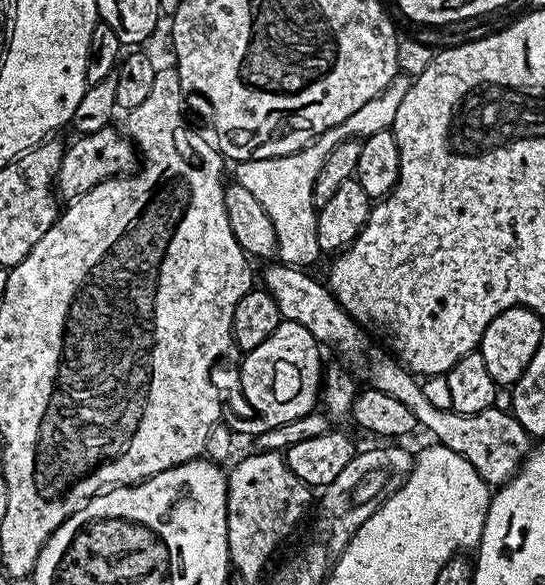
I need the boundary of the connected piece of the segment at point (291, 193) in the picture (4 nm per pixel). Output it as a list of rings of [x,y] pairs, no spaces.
[[[378,100],[364,102],[356,114],[344,118],[332,130],[320,134],[306,148],[287,156],[276,158],[260,158],[259,160],[243,160],[237,165],[236,183],[244,186],[244,190],[252,190],[260,201],[260,206],[268,210],[268,218],[272,218],[272,226],[276,228],[278,243],[277,259],[293,268],[309,269],[323,255],[320,242],[316,238],[318,225],[318,209],[314,207],[312,186],[316,186],[316,174],[320,174],[320,166],[324,166],[324,158],[332,154],[332,150],[340,142],[351,138],[365,138],[380,131],[378,124]]]

